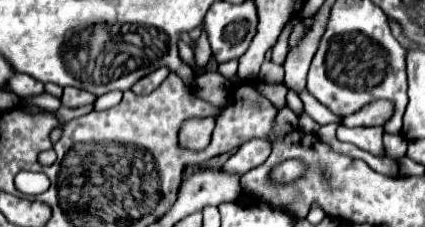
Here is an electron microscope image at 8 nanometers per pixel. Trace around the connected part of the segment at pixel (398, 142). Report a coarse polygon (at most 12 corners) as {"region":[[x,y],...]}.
{"region":[[401,135],[383,137],[385,155],[401,159],[407,153],[407,141]]}

